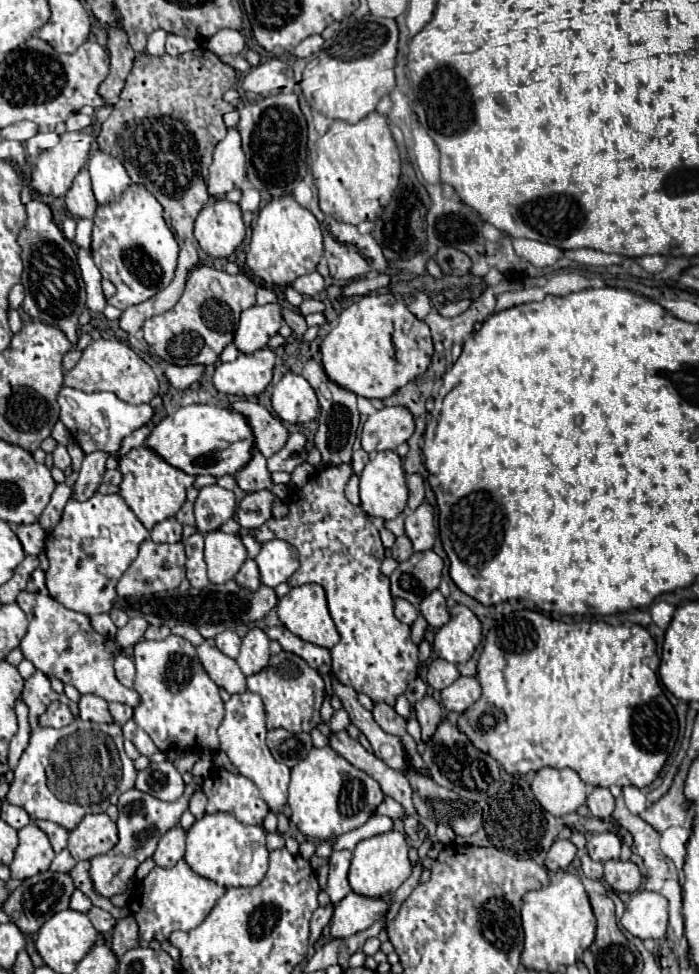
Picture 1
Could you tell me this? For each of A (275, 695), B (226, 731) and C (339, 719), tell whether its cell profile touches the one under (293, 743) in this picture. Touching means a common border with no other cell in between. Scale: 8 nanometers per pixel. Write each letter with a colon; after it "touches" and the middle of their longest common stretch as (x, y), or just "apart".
A: touches (288, 730)
B: touches (272, 755)
C: apart

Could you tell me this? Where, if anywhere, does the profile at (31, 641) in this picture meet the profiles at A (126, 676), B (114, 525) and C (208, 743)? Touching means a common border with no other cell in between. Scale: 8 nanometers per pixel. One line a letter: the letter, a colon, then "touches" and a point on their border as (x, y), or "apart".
A: touches (117, 677)
B: touches (68, 607)
C: touches (139, 696)

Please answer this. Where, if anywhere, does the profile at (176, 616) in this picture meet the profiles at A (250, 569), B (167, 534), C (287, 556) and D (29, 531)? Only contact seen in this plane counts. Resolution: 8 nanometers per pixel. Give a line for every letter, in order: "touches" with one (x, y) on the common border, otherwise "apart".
A: touches (245, 588)
B: apart
C: touches (268, 586)
D: apart

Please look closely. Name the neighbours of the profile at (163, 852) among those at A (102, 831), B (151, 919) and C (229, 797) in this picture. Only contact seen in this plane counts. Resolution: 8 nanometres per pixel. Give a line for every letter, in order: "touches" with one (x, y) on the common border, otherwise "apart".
A: apart
B: touches (168, 867)
C: apart

